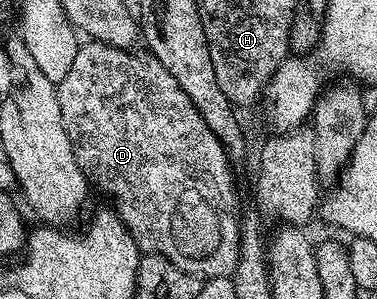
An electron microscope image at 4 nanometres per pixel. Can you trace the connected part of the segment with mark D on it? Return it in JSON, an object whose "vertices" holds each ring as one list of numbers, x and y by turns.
{"vertices":[[88,39,81,44,78,55,74,55,74,63,70,63,70,71,67,73,66,79,62,79,56,85,58,107,62,107,62,127,66,127,66,135,72,144,74,159,89,182,95,188,97,185,106,196,112,197,113,203,111,202,111,204,114,206,115,213,122,219,122,223,128,228,128,234,135,239,136,244,144,253,162,255,166,259,170,259,170,263,174,263,174,267,187,273,193,273,194,276,201,279,231,277,238,263,242,208,240,209,240,201,236,198,236,181,232,178,231,163,233,164,233,162,230,160,230,154,224,144,216,138,214,131,210,131,210,127,206,125,206,119,202,117,198,107,194,107,194,103,190,101,190,95,186,95,186,91,182,91,182,87,178,87,178,79,174,79,174,75,170,75,170,71,166,71,166,67,162,67,159,59,141,53,140,51,110,47,101,41]]}

